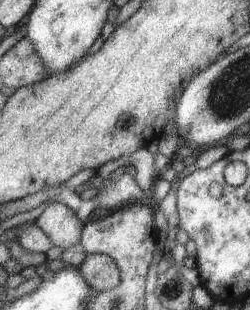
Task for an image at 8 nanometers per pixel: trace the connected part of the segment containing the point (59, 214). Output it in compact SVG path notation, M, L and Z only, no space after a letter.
M48 201L33 223L48 236L53 246L64 250L79 242L82 225L74 211L65 204Z

